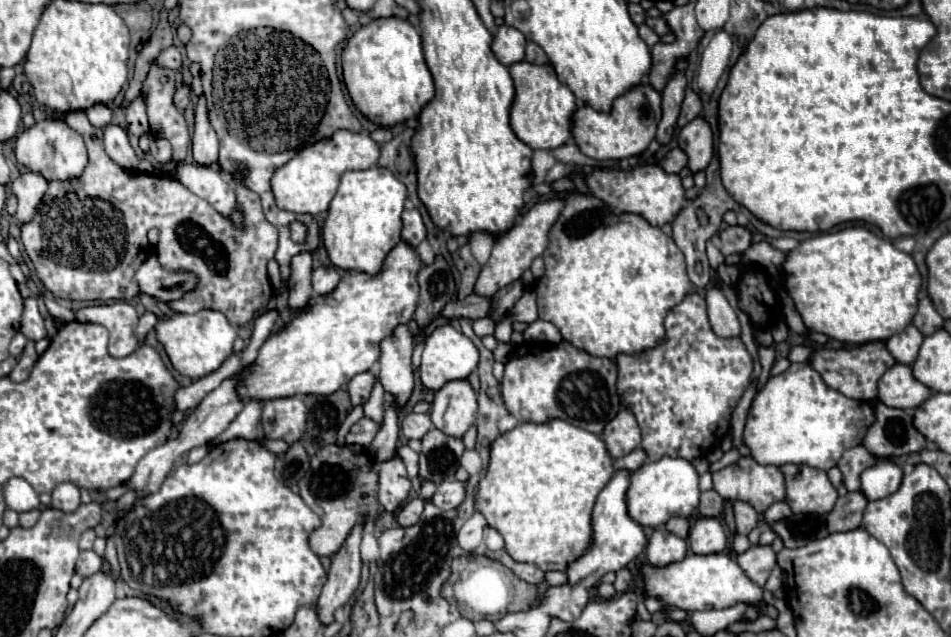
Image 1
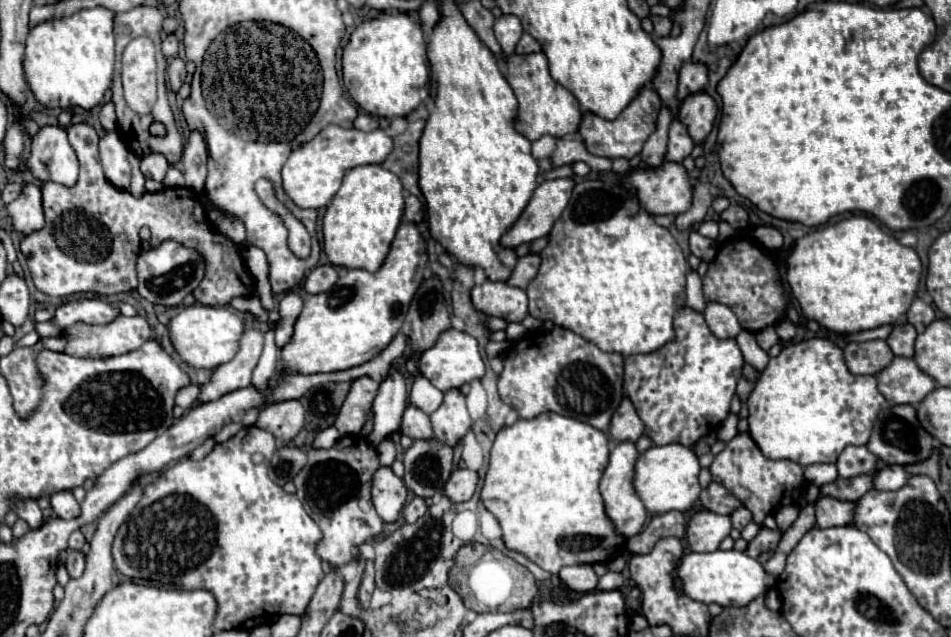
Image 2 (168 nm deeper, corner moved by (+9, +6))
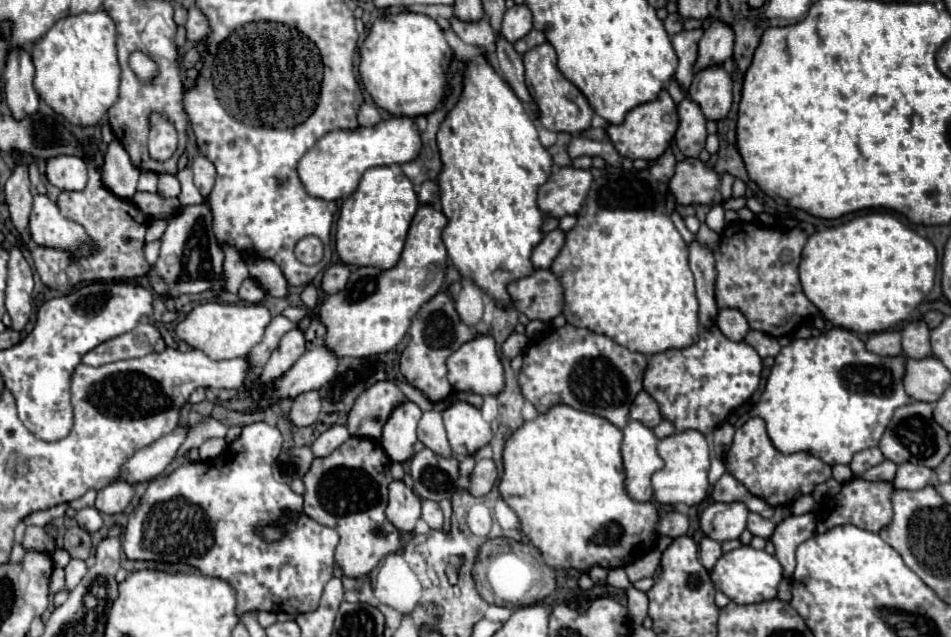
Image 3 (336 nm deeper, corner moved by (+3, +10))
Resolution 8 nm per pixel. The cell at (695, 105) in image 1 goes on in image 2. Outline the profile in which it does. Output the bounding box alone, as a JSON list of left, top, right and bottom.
[679,61,707,99]

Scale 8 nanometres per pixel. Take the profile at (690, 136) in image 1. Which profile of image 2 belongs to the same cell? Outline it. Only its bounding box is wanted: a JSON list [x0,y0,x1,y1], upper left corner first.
[677,91,719,143]

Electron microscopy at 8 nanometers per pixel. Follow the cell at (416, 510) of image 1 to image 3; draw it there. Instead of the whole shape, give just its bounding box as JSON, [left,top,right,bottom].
[421,501,443,529]

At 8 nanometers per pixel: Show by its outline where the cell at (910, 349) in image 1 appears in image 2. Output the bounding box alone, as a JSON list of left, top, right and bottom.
[887,325,917,357]

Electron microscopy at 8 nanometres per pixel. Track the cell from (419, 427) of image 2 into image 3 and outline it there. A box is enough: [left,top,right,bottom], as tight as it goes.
[417,411,453,457]

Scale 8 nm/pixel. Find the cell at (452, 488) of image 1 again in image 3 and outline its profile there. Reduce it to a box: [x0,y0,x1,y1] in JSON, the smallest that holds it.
[469,459,497,497]

